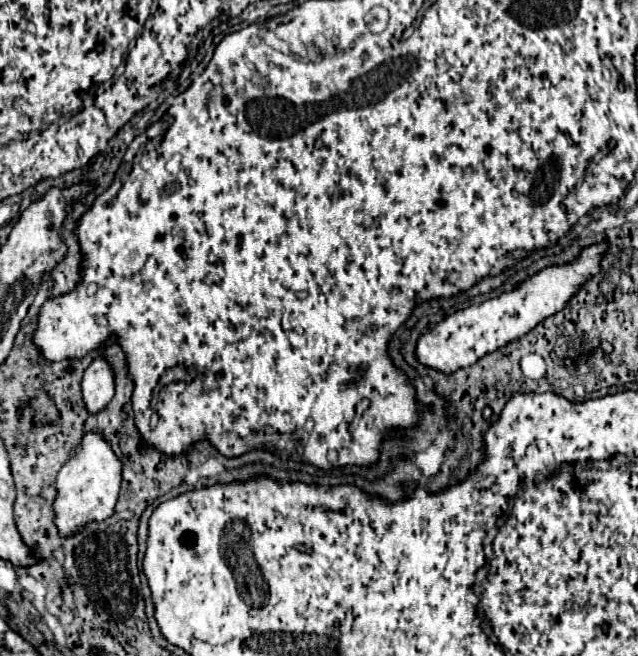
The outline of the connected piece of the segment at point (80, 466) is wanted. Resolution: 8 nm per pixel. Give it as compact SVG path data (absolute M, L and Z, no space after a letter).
M95 431L87 433L83 437L81 447L63 465L55 481L57 497L53 503L53 513L55 513L53 521L59 531L59 537L77 535L87 523L111 517L117 503L119 485L121 485L121 461L115 457L111 445L99 433Z

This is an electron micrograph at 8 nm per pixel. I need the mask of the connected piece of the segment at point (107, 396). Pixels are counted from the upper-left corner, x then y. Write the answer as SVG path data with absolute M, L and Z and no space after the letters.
M99 357L95 359L89 369L83 375L83 403L91 415L103 411L107 403L113 399L113 373L109 369L109 363Z

